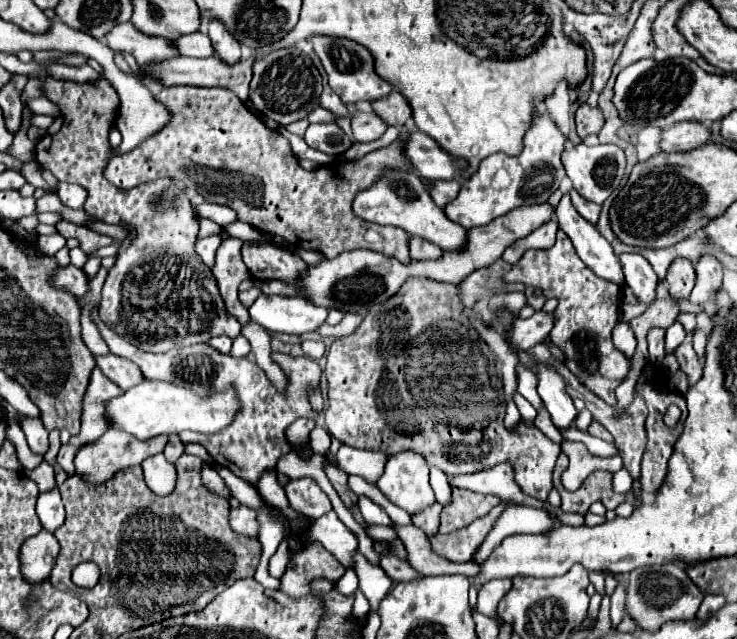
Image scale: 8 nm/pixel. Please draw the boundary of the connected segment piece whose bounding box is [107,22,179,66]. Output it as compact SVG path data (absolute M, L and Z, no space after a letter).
M131 22L123 26L115 26L115 30L107 34L107 46L115 52L121 50L121 52L133 54L139 66L151 66L179 56L179 50L175 50L177 46L171 40L165 40L159 36L147 36L135 30Z

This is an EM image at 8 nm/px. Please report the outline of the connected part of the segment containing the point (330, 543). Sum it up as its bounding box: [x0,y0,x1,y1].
[305,510,359,568]

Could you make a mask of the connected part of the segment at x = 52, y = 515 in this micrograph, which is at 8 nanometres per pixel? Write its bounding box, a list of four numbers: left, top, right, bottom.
[37,488,65,532]

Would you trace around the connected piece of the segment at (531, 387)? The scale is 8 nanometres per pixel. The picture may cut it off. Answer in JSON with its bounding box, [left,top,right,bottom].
[517,364,543,408]

